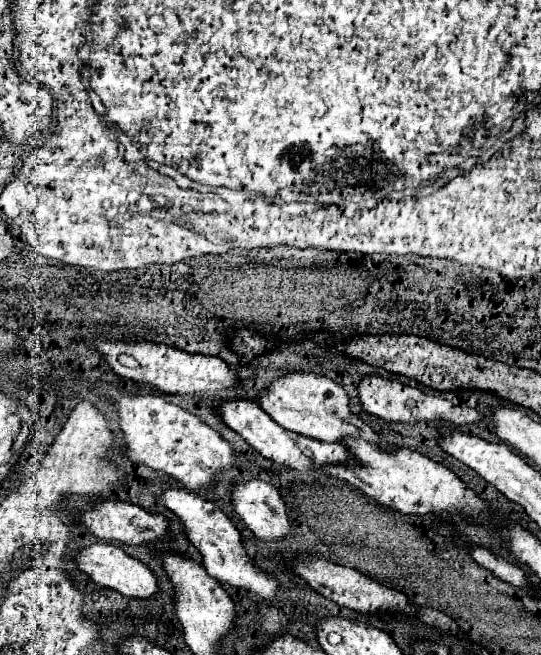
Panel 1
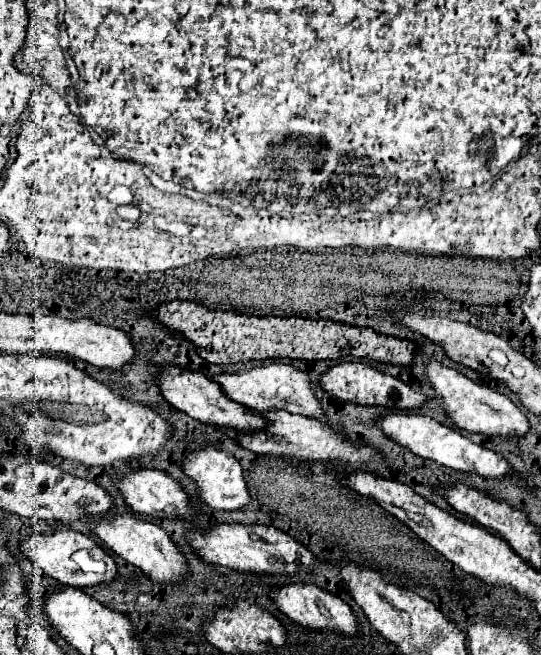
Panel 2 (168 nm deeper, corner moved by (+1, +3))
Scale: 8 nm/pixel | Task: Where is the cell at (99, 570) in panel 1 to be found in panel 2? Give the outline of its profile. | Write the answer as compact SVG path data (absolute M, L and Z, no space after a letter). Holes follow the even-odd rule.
M59 529L51 535L29 535L25 541L19 543L19 551L31 559L45 575L49 575L51 579L63 583L63 585L71 585L71 587L89 587L89 585L97 585L97 583L109 583L113 579L117 579L117 565L115 561L89 537L71 529Z

